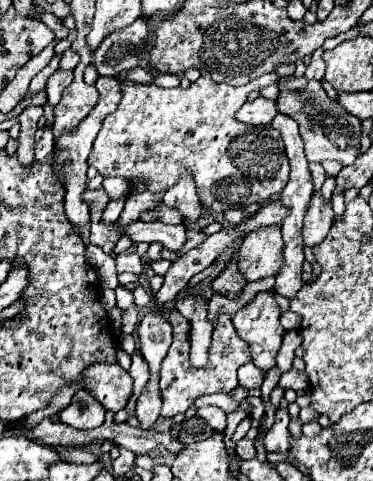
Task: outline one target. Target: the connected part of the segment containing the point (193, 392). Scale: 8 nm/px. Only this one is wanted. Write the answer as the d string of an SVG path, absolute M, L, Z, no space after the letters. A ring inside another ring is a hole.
M172 309L170 323L174 327L174 341L168 351L168 357L162 361L162 371L160 371L160 389L162 389L162 399L164 399L160 417L172 419L178 413L186 413L186 409L202 395L234 391L238 387L236 371L238 371L238 367L242 367L244 363L250 361L250 353L248 353L248 343L238 337L230 315L220 313L216 317L214 329L212 329L208 363L198 369L198 367L190 365L190 361L188 361L188 355L190 355L190 325L188 325L188 321L176 309Z

